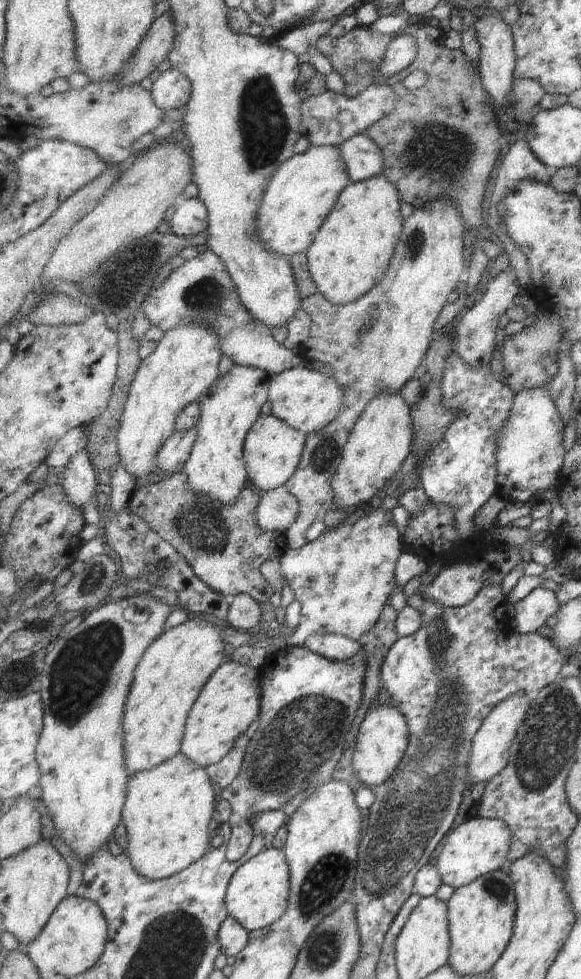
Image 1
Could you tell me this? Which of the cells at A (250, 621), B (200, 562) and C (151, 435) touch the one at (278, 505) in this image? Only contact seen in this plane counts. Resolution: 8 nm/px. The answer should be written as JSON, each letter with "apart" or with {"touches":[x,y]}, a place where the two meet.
{"A":"apart","B":{"touches":[259,523]},"C":"apart"}

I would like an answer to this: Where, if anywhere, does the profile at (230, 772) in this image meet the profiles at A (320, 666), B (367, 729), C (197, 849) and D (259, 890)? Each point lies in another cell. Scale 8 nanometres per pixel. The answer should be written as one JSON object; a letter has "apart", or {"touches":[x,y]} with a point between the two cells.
{"A":{"touches":[241,767]},"B":"apart","C":{"touches":[209,775]},"D":"apart"}

